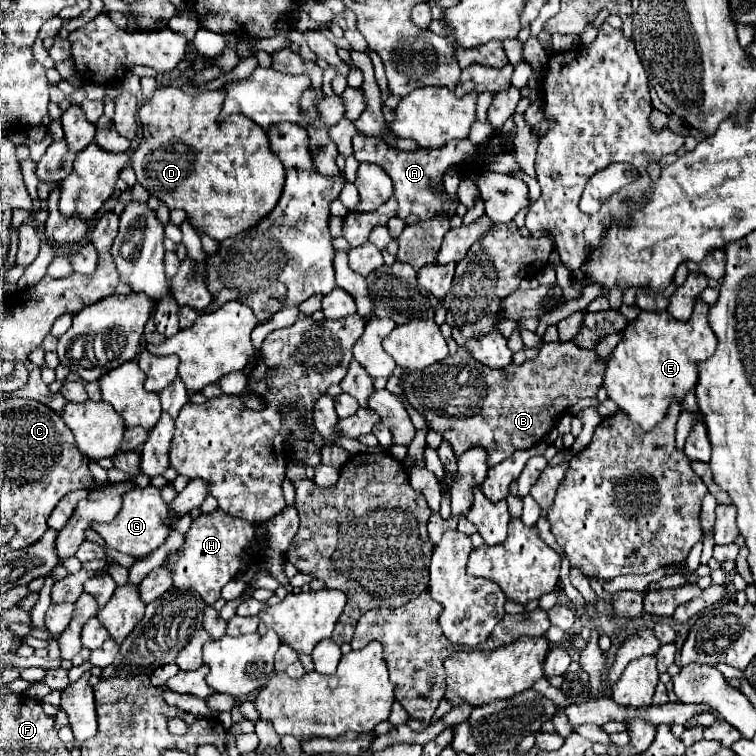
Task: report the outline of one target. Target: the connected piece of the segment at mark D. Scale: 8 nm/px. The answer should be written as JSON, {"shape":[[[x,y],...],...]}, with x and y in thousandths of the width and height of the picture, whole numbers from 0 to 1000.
{"shape":[[[233,112],[209,115],[183,147],[188,184],[172,210],[183,242],[196,250],[198,258],[214,266],[225,279],[243,276],[259,308],[272,308],[283,319],[307,316],[339,300],[365,274],[376,247],[376,221],[365,202],[357,200],[347,168],[317,151],[288,161],[294,128],[294,120],[270,120],[262,128],[246,128]]]}

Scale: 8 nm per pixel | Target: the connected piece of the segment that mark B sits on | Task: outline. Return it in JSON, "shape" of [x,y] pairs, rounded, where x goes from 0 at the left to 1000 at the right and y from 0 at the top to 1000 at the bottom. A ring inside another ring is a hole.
{"shape":[[[757,451],[720,454],[714,467],[709,470],[709,475],[701,475],[701,478],[696,475],[690,483],[675,483],[669,488],[648,488],[648,485],[627,478],[627,472],[622,472],[622,467],[616,462],[606,459],[603,470],[593,470],[590,478],[579,478],[577,483],[563,485],[563,493],[532,493],[529,525],[537,528],[542,533],[542,538],[548,538],[553,546],[561,549],[563,560],[574,570],[579,570],[590,586],[595,586],[603,604],[608,604],[619,594],[638,591],[646,599],[646,618],[653,618],[661,610],[667,610],[669,604],[675,604],[680,597],[701,594],[701,591],[712,589],[735,565],[741,549],[746,549],[767,528],[788,525],[788,520],[796,509],[796,499],[799,499],[804,475],[807,475],[807,470],[794,475],[786,462],[770,462],[770,459],[759,456]],[[585,499],[606,499],[606,501],[593,504],[593,509],[587,509],[587,515],[585,515]]]}

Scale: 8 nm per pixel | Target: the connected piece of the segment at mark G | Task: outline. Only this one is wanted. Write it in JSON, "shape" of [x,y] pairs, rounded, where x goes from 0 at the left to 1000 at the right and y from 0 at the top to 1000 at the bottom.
{"shape":[[[201,642],[190,644],[190,647],[177,644],[161,655],[161,671],[159,671],[159,676],[148,692],[124,692],[119,697],[127,705],[132,705],[135,713],[146,724],[151,724],[167,734],[175,734],[175,737],[193,737],[204,726],[209,726],[225,705],[225,700],[217,692],[220,676],[222,676],[222,668],[214,663],[209,644],[201,644]]]}

